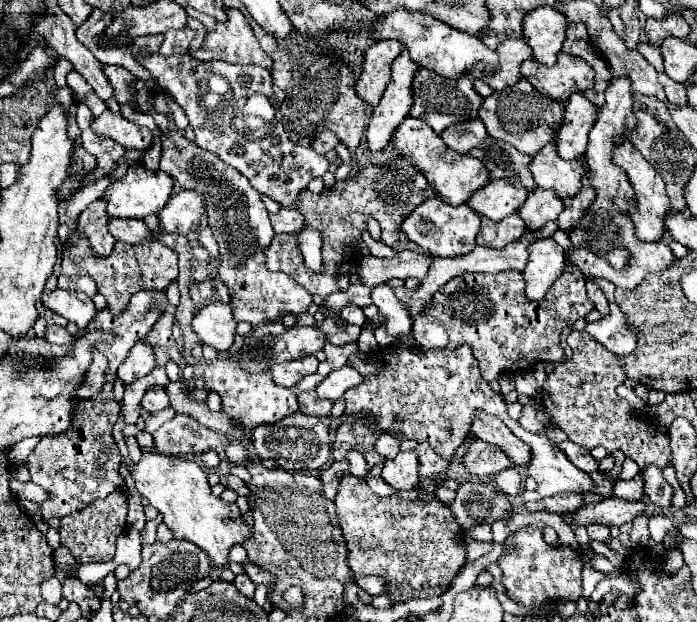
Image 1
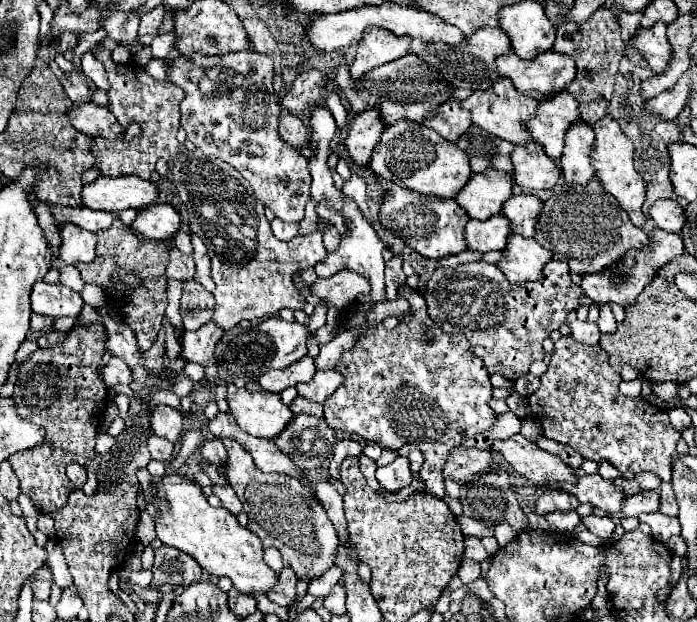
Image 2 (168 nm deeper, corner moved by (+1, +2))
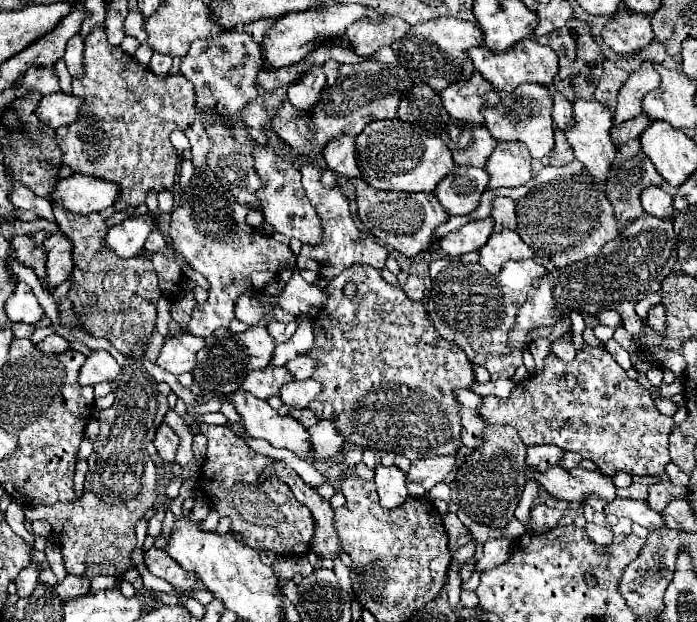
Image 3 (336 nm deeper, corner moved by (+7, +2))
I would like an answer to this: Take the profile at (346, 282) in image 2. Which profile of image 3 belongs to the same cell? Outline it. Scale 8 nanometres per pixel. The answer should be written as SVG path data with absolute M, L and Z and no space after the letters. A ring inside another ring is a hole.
M293 272L291 280L285 284L277 306L283 308L285 312L297 316L307 314L311 310L319 310L321 304L325 304L325 288L315 286L315 284L307 284L299 272Z

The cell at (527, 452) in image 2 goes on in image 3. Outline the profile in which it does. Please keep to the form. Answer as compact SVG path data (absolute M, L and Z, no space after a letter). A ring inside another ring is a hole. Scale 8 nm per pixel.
M559 464L545 472L531 470L531 480L537 482L543 490L547 490L551 496L567 502L581 502L587 494L597 494L605 500L615 498L615 484L611 482L609 476L603 476L601 472L589 472L583 468L575 470L563 470Z

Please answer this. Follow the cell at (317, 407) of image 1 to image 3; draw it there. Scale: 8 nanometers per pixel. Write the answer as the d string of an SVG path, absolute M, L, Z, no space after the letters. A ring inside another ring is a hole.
M281 406L279 412L293 416L305 428L309 428L309 426L313 426L317 422L317 416L315 416L315 412L311 408L289 408L289 406Z

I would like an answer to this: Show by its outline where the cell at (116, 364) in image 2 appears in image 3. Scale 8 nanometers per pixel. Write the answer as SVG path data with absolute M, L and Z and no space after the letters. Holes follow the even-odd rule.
M97 350L91 356L87 356L79 372L79 382L81 386L95 386L99 382L115 382L119 372L121 372L121 366L109 352Z

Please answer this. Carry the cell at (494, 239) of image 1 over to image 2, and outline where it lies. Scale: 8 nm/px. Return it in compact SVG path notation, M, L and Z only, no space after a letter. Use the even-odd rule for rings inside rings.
M503 214L491 216L487 220L469 220L465 226L465 242L467 248L473 252L489 252L489 250L503 250L507 244L507 236L511 228Z

